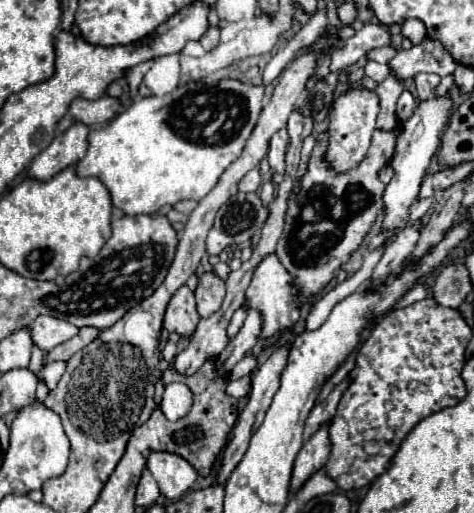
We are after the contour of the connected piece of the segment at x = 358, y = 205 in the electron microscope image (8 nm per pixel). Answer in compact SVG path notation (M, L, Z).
M390 73L390 77L376 87L376 93L380 97L380 115L372 145L358 169L352 169L344 175L334 173L334 169L330 169L330 165L326 165L324 161L328 133L316 139L308 171L300 179L300 185L294 187L294 193L290 197L286 225L276 247L278 259L294 275L294 283L300 287L302 299L312 297L334 279L334 271L348 261L352 251L360 247L370 225L382 211L382 193L386 185L378 179L378 171L388 165L398 133L402 129L396 117L396 101L402 91L404 85L394 77L394 73Z

